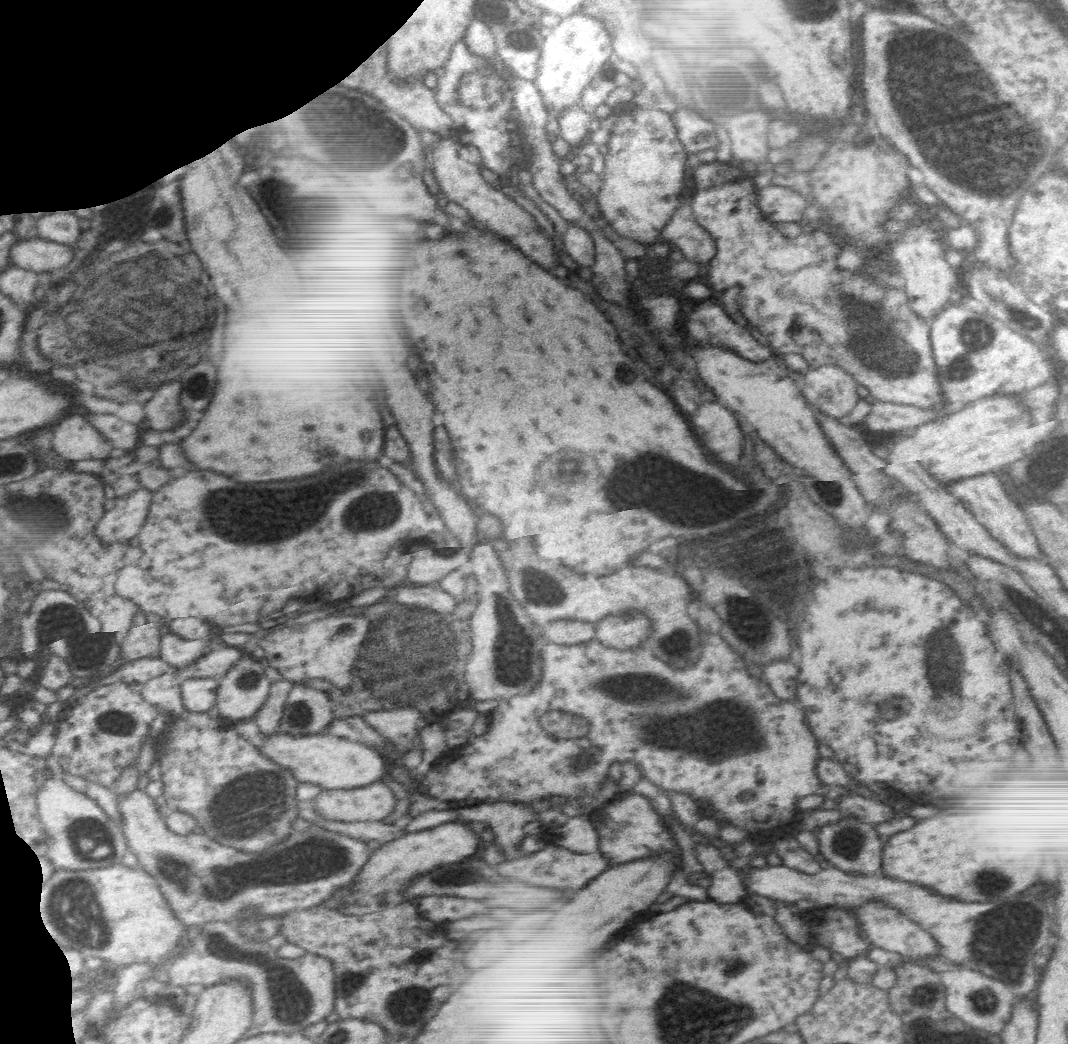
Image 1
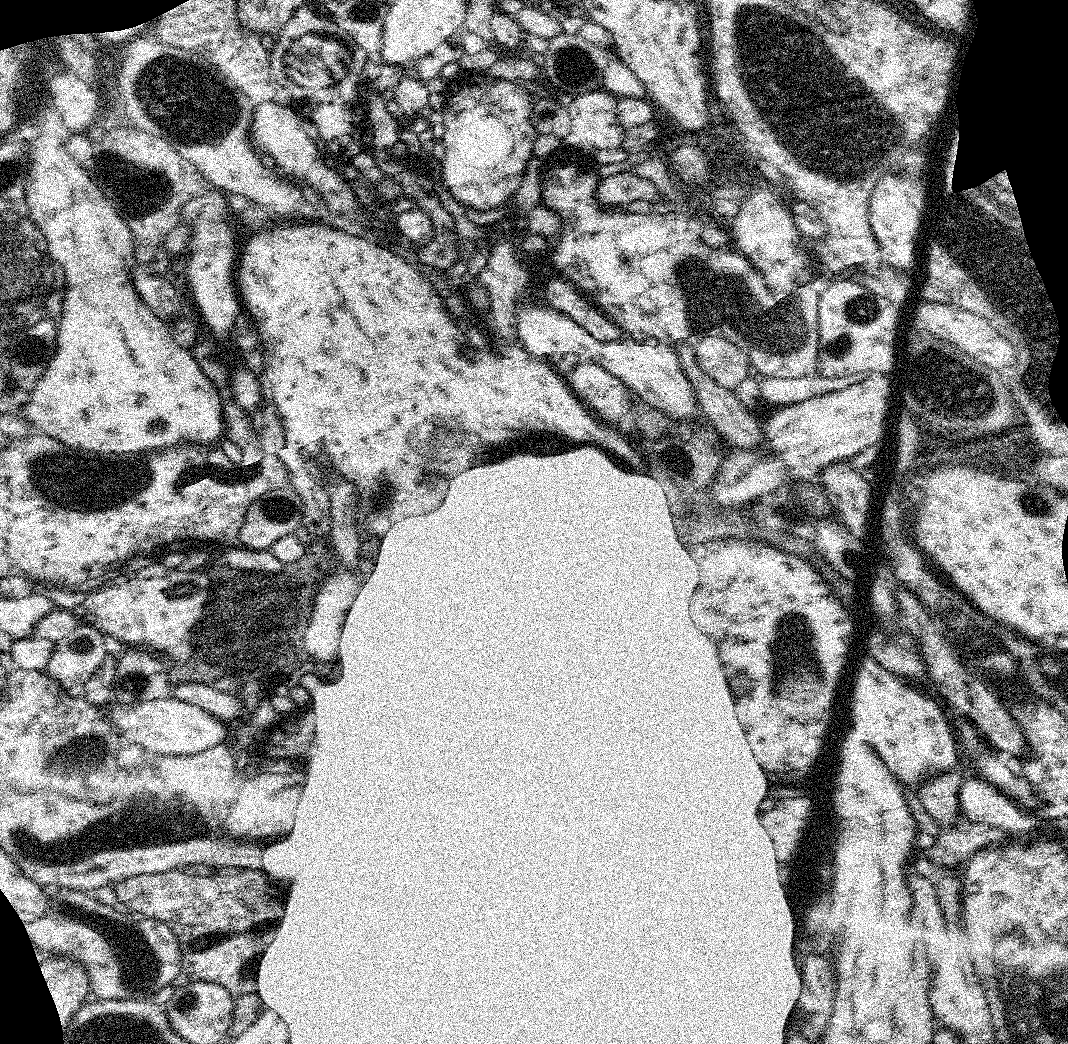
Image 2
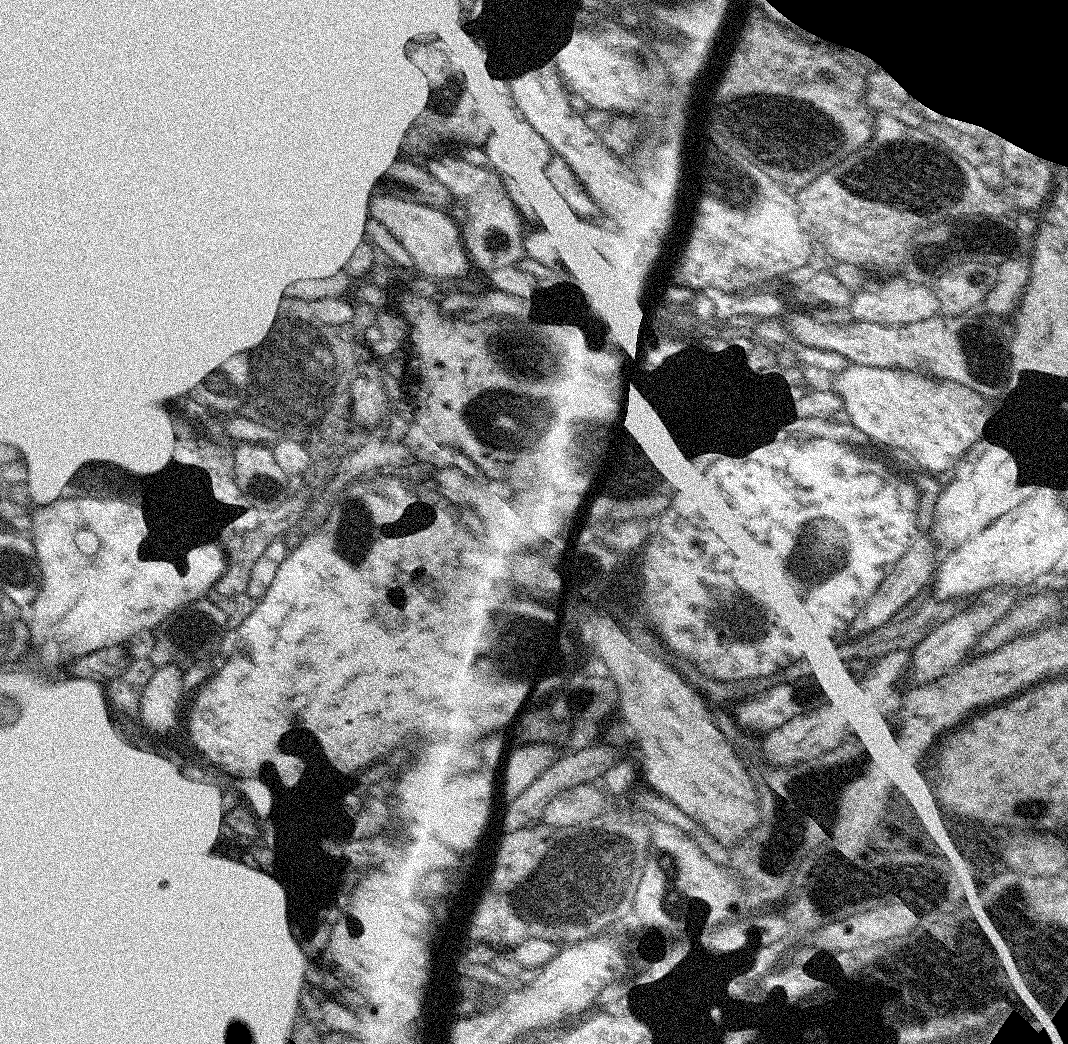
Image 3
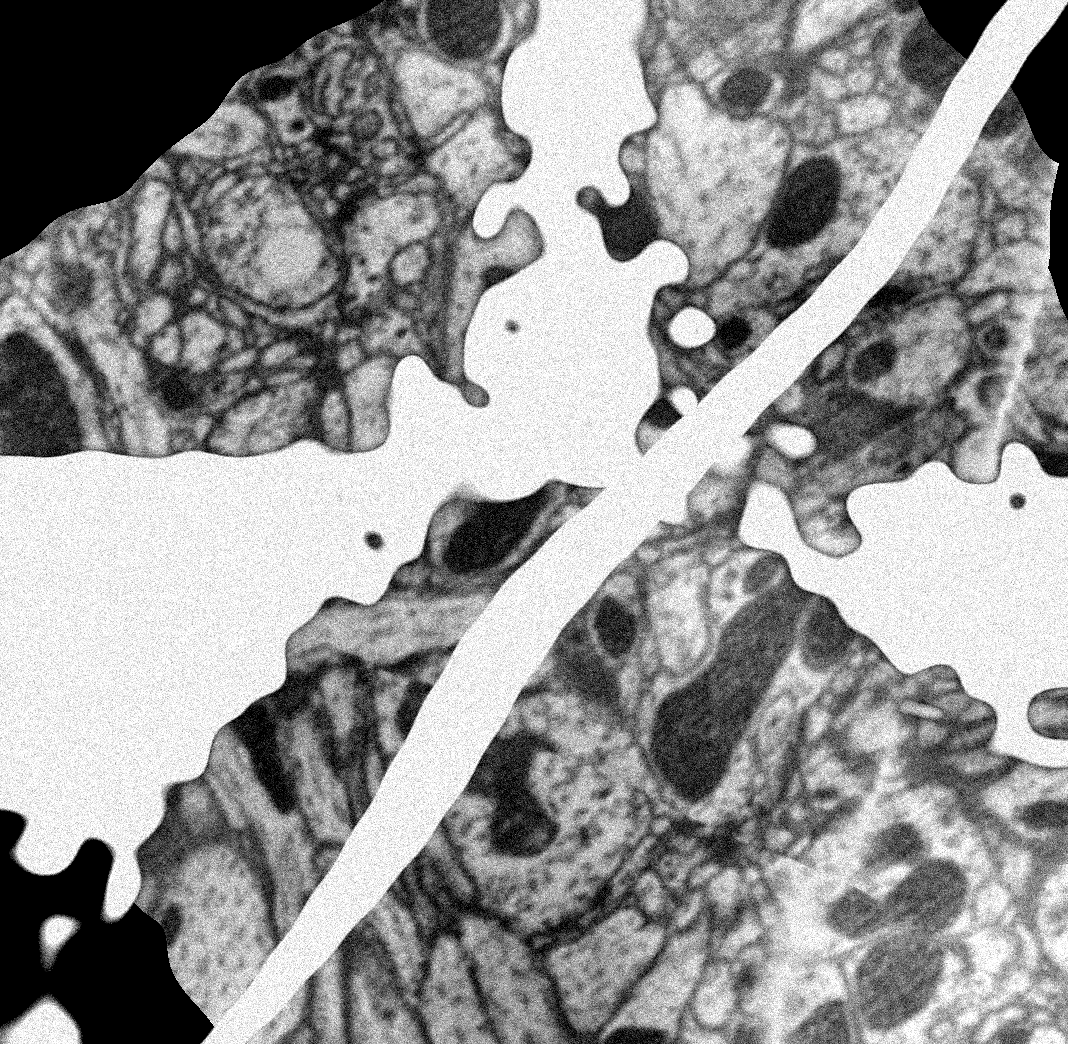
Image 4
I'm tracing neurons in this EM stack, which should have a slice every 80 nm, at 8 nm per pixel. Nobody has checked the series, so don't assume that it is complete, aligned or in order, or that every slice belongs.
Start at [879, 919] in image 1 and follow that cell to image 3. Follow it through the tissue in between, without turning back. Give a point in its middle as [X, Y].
[904, 301]

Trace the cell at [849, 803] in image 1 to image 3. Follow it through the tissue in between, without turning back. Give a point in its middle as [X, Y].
[821, 405]

